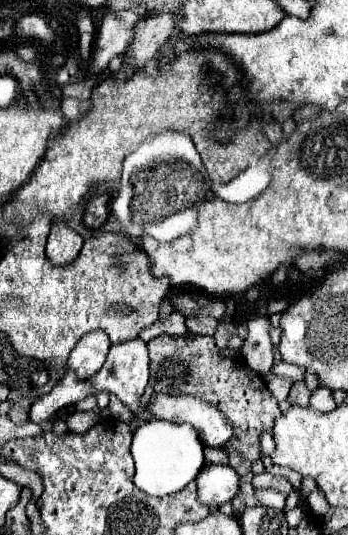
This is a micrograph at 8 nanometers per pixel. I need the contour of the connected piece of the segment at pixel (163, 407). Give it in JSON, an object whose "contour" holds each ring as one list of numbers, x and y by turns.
{"contour":[[159,394,151,398,147,410,159,420,191,424,197,432,201,432,205,446,221,448,233,436,233,426,227,418,209,402,193,396]]}

